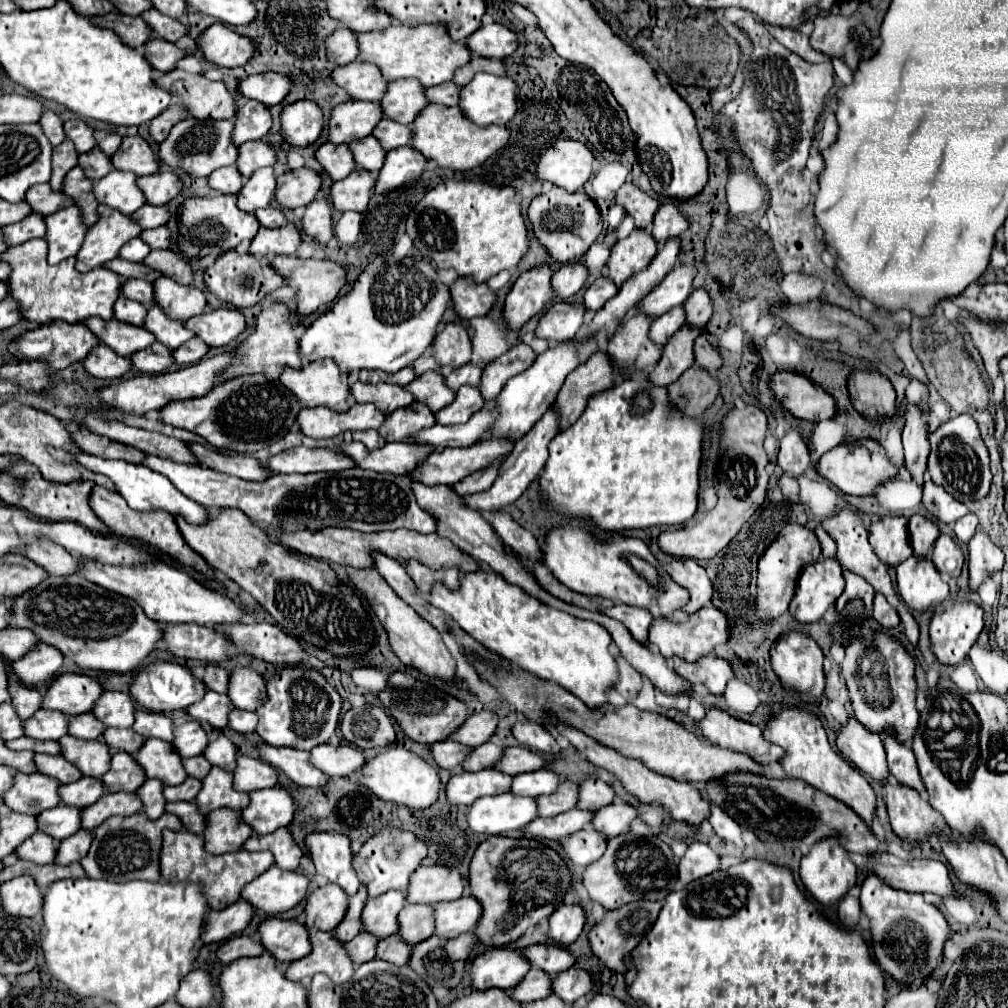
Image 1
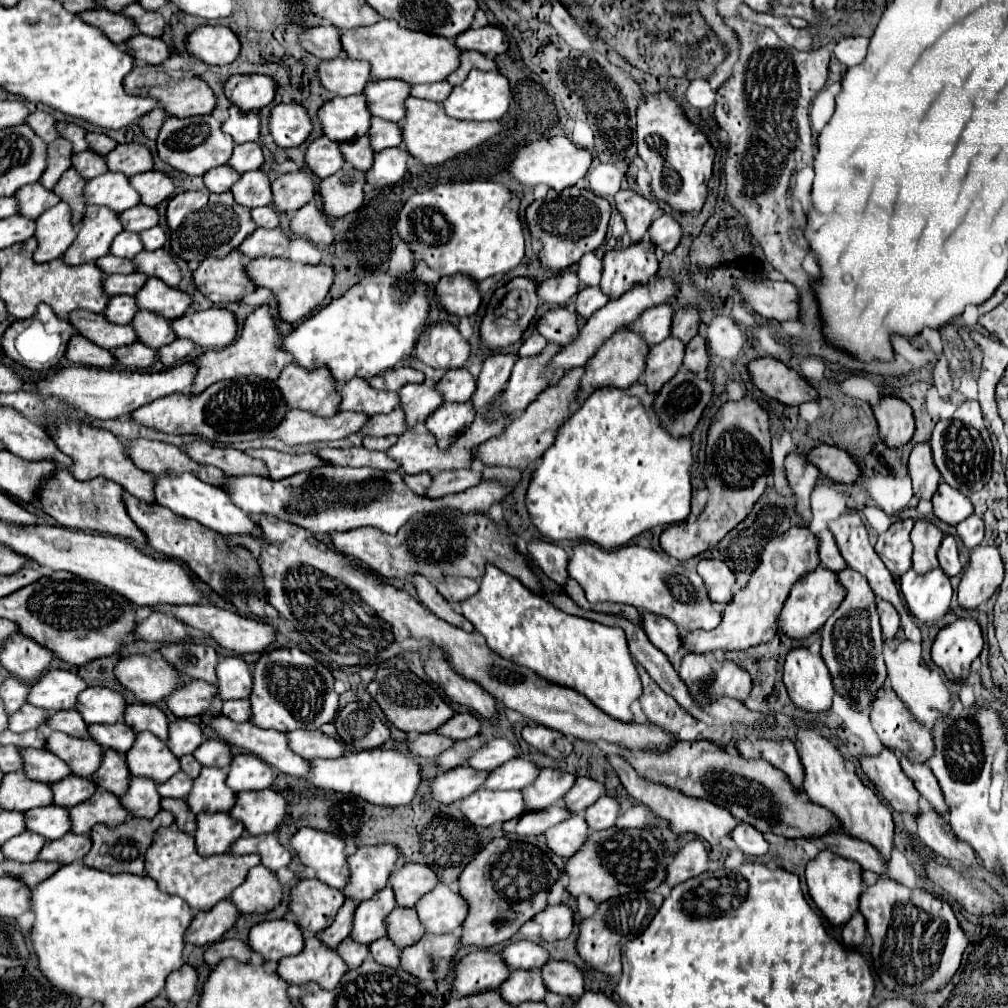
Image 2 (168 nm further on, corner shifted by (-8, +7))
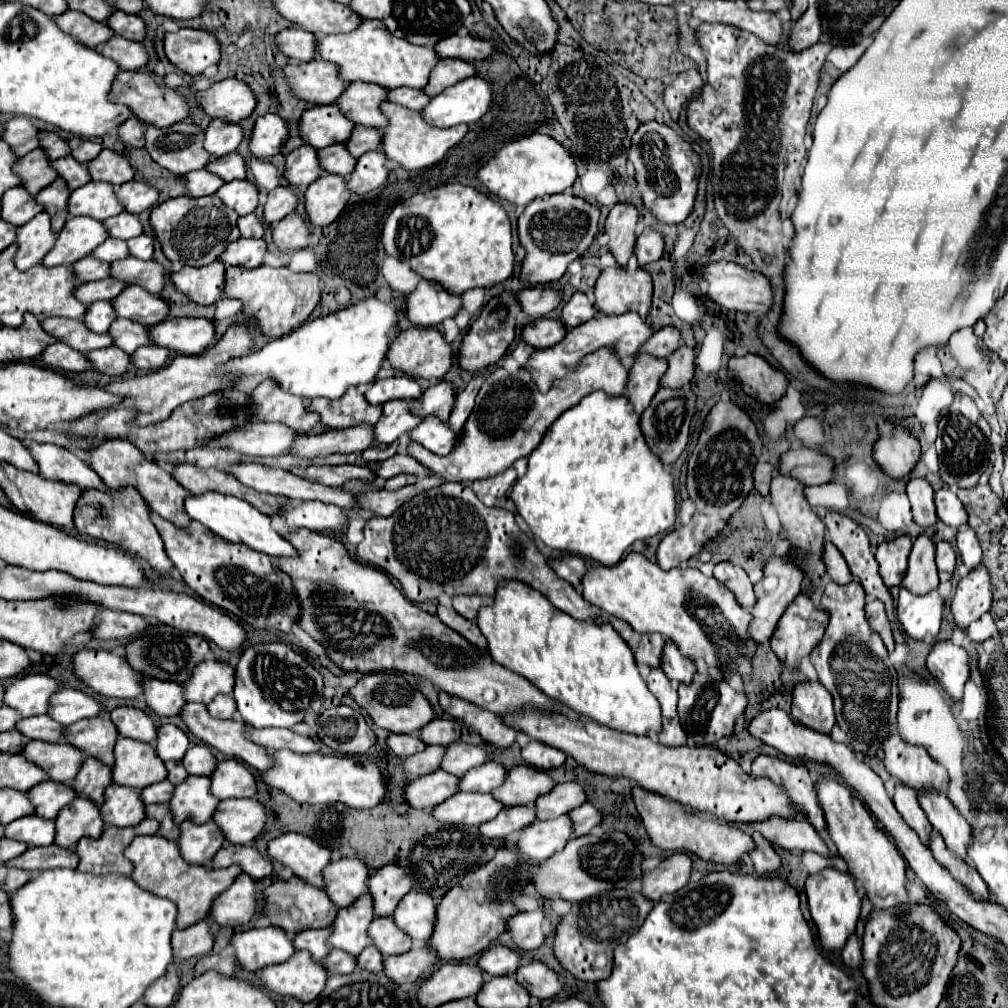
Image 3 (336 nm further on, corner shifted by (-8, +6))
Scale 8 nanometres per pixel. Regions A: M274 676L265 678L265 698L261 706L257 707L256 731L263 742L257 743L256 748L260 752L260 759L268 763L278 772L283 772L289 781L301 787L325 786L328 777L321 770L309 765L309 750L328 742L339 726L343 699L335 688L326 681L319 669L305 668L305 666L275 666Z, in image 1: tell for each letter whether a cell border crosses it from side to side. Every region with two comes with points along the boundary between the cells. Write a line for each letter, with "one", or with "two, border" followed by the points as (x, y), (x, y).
A: two, border (263, 741), (270, 745), (291, 746), (308, 751)

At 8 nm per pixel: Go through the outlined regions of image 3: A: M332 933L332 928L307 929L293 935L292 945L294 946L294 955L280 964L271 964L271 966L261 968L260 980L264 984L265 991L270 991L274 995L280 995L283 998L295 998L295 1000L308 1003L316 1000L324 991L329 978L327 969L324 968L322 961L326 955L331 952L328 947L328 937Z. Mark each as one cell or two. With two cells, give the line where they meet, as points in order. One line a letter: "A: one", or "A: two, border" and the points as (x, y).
A: two, border (295, 951), (304, 949), (313, 960), (321, 963)

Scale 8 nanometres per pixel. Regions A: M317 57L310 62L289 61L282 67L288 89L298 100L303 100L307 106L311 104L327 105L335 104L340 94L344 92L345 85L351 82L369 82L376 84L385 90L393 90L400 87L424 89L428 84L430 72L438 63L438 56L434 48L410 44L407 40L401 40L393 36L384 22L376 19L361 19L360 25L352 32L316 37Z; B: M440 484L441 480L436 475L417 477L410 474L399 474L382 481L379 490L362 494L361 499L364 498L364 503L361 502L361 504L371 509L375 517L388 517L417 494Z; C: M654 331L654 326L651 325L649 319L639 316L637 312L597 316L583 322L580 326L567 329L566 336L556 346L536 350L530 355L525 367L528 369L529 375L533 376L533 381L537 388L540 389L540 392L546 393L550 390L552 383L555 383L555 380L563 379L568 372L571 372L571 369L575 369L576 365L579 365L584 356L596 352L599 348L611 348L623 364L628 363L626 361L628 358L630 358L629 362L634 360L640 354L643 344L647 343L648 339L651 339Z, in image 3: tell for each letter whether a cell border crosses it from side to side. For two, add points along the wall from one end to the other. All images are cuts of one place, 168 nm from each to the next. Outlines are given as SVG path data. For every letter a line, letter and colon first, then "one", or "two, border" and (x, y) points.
A: two, border (317, 57), (333, 63), (338, 69), (337, 76), (345, 84)
B: two, border (419, 478), (395, 490), (381, 487)
C: one

